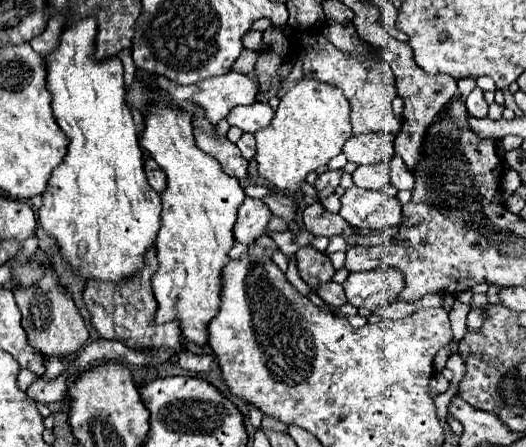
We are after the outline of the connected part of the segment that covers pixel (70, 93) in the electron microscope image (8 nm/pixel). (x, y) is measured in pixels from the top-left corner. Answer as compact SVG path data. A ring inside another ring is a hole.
M82 18L68 24L60 38L58 46L44 56L46 68L46 90L52 94L52 110L58 126L68 136L68 154L64 162L52 172L48 190L44 192L42 208L38 210L44 230L58 240L64 258L70 266L80 272L84 278L100 280L124 280L144 266L144 254L154 246L158 228L160 228L160 196L148 186L142 162L142 150L138 146L136 126L132 114L126 106L126 86L124 86L124 68L118 56L106 60L94 58L96 50L96 32L98 20Z

